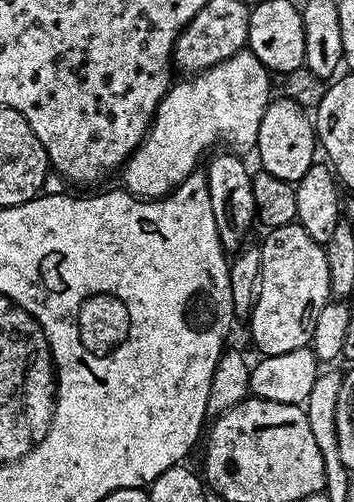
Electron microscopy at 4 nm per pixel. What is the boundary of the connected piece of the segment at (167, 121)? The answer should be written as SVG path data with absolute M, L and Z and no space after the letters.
M245 49L210 69L193 74L189 83L173 82L158 105L152 126L148 129L148 136L124 163L123 190L138 199L162 199L165 195L171 195L178 184L186 181L186 177L190 177L197 170L196 162L205 158L204 150L219 139L229 143L233 152L251 152L258 141L258 125L262 125L262 113L266 113L273 94L272 83L268 78L268 68L262 65L262 61L258 61L258 57L254 57L252 51Z

